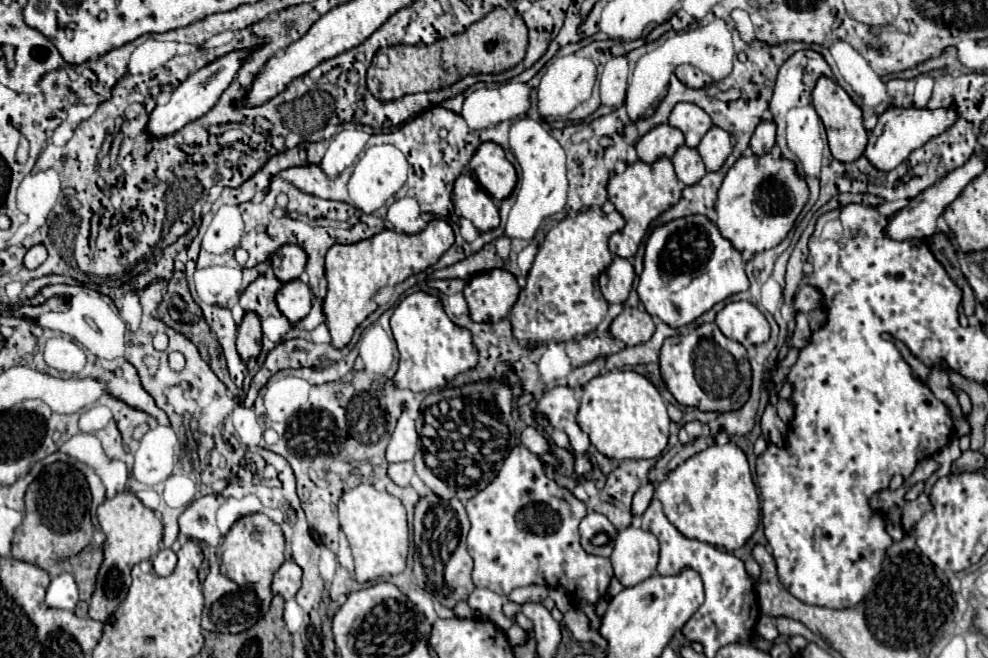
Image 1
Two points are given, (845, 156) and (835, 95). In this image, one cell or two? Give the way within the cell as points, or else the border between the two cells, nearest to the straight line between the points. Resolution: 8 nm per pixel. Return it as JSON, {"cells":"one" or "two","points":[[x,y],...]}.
{"cells":"one","points":[[848,126]]}

